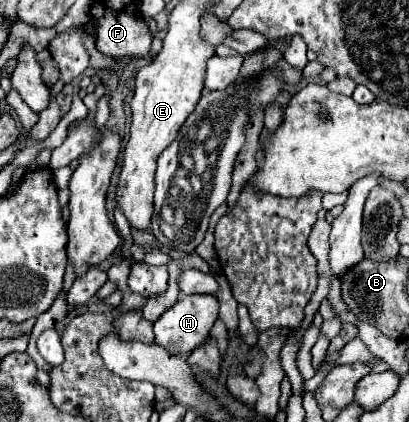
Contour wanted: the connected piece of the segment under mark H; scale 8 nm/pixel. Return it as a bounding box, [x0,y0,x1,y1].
[155,294,219,356]

